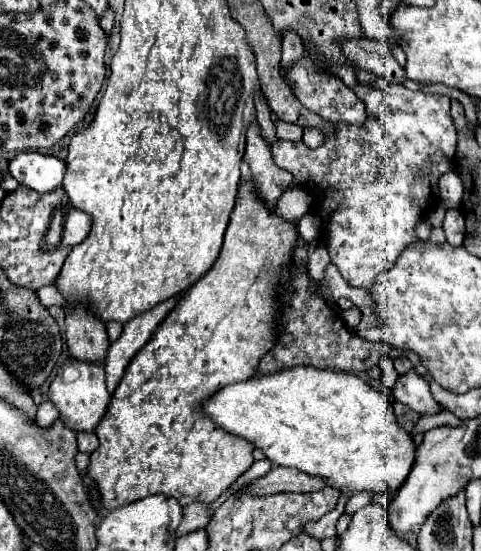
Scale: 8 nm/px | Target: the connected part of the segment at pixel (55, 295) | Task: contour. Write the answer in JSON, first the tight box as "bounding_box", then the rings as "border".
{"bounding_box":[36,286,62,308],"border":[[[52,286],[36,290],[36,298],[38,298],[38,302],[40,302],[42,306],[46,306],[46,308],[50,308],[50,306],[56,306],[56,304],[60,304],[60,302],[62,302],[62,298],[60,298],[60,292],[58,292],[56,288],[52,288]]]}

